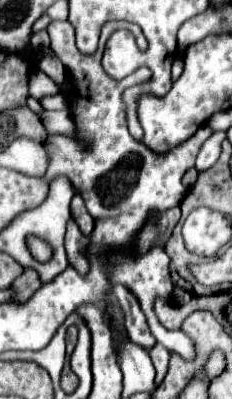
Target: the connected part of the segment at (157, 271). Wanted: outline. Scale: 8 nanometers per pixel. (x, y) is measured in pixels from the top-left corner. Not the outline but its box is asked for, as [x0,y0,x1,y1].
[44,21,212,359]

